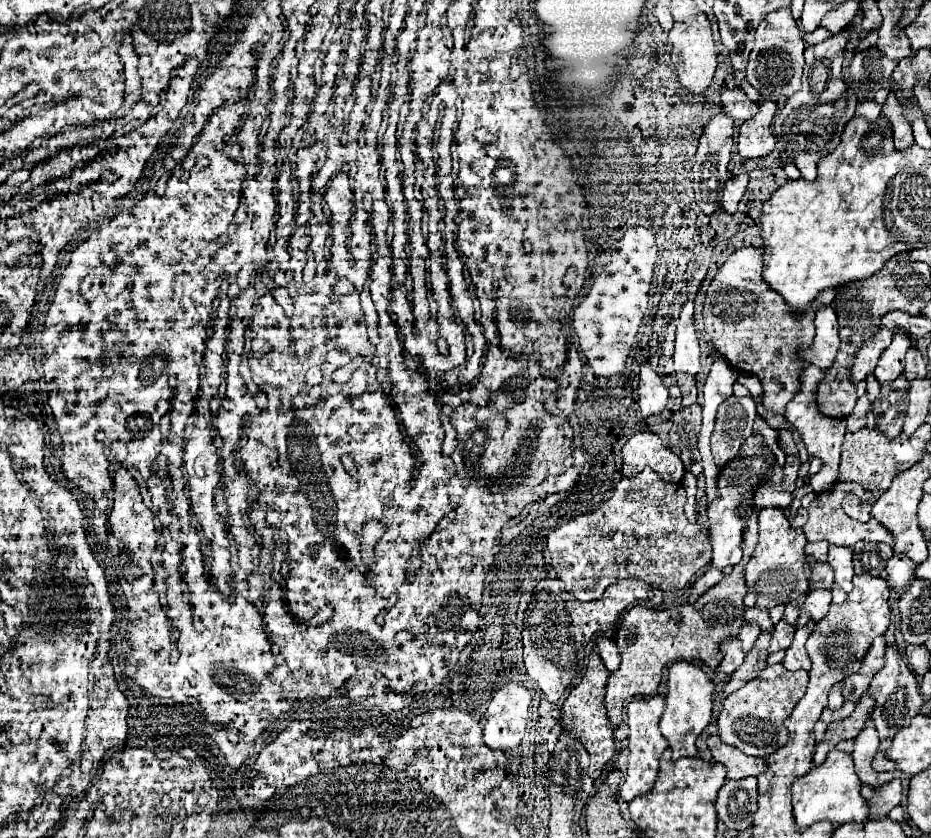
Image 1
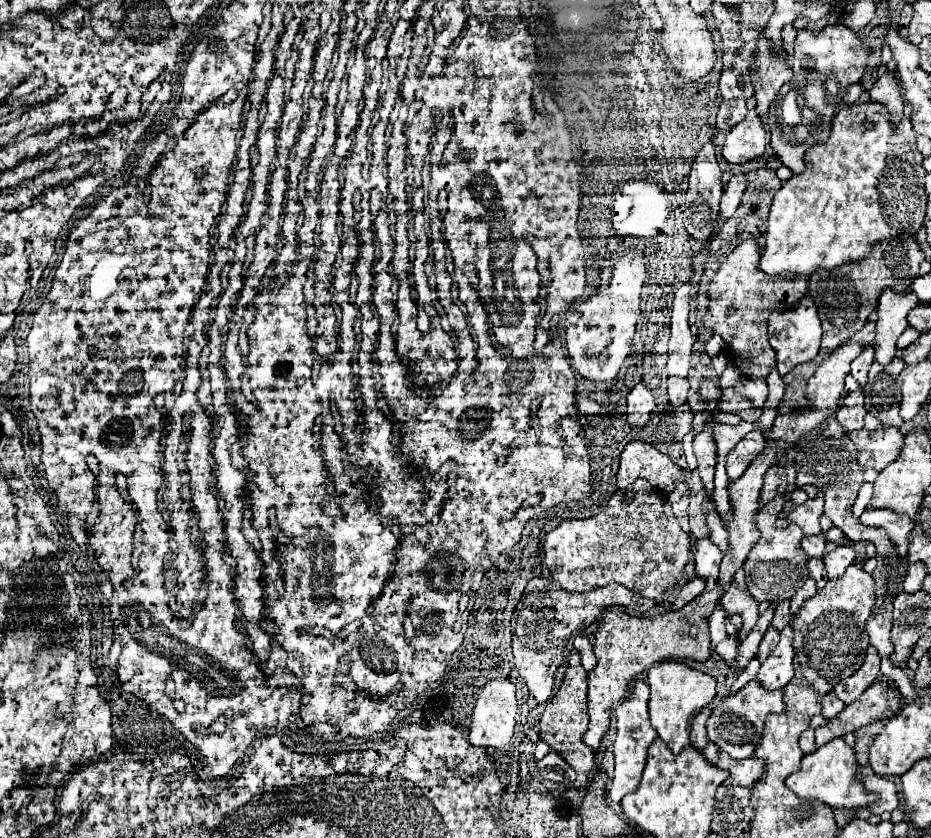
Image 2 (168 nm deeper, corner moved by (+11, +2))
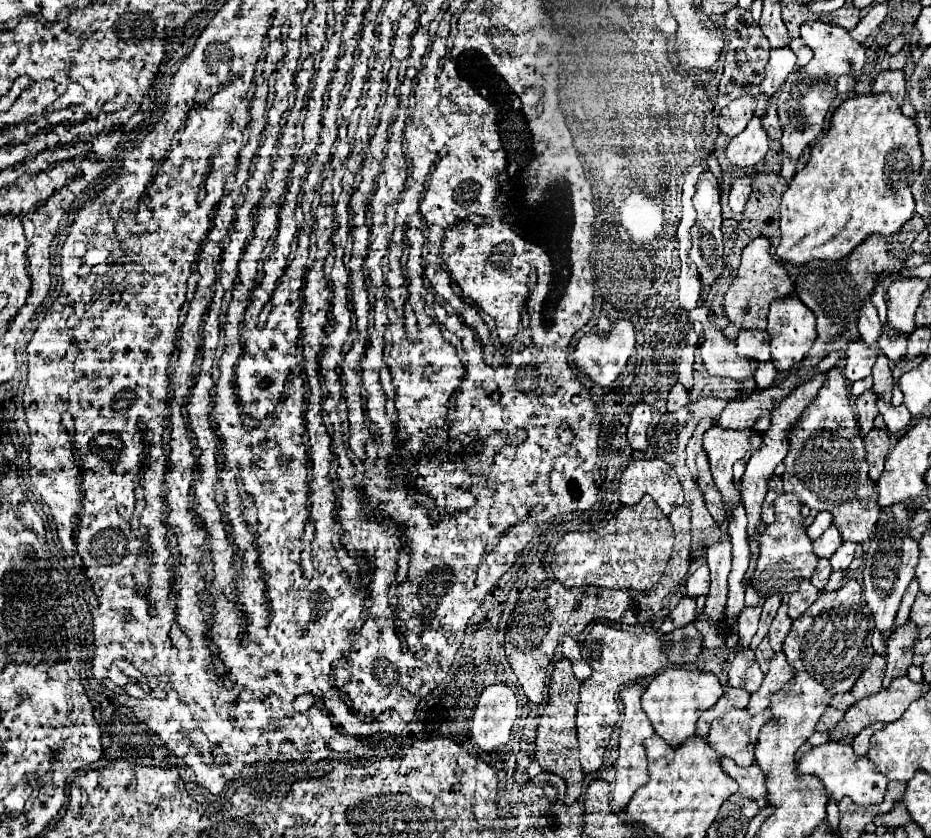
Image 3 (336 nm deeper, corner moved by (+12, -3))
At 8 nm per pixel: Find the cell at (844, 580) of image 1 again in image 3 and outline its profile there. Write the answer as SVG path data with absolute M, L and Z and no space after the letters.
M842 543L836 553L830 557L830 563L832 563L832 569L834 571L842 571L842 569L848 569L848 565L852 563L854 559L854 543Z

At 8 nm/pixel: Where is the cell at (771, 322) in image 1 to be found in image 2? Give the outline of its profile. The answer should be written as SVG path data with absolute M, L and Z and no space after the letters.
M755 240L741 242L721 264L713 282L709 284L709 310L703 318L705 326L711 328L725 340L727 358L751 380L767 378L775 366L775 354L767 340L767 318L773 310L793 308L807 292L807 278L781 280L781 276L765 276L759 266L761 250Z

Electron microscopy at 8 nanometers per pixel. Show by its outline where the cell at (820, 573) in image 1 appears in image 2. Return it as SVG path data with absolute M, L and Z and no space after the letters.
M811 558L807 562L807 566L809 566L809 572L811 572L811 578L817 582L817 588L823 588L825 582L827 582L827 572L825 572L823 560L821 558Z

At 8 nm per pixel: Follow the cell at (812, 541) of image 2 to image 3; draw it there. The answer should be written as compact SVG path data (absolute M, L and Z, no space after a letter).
M830 525L816 541L812 541L812 547L814 547L814 553L816 553L818 557L830 559L832 553L840 547L840 543L842 543L842 539L840 539L838 529L836 529L834 525Z

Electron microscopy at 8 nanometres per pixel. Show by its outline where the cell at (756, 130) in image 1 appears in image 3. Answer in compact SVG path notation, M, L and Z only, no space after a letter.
M752 117L746 129L730 141L726 155L730 163L736 167L754 167L758 161L764 159L766 151L768 151L768 135L764 133L760 119Z

